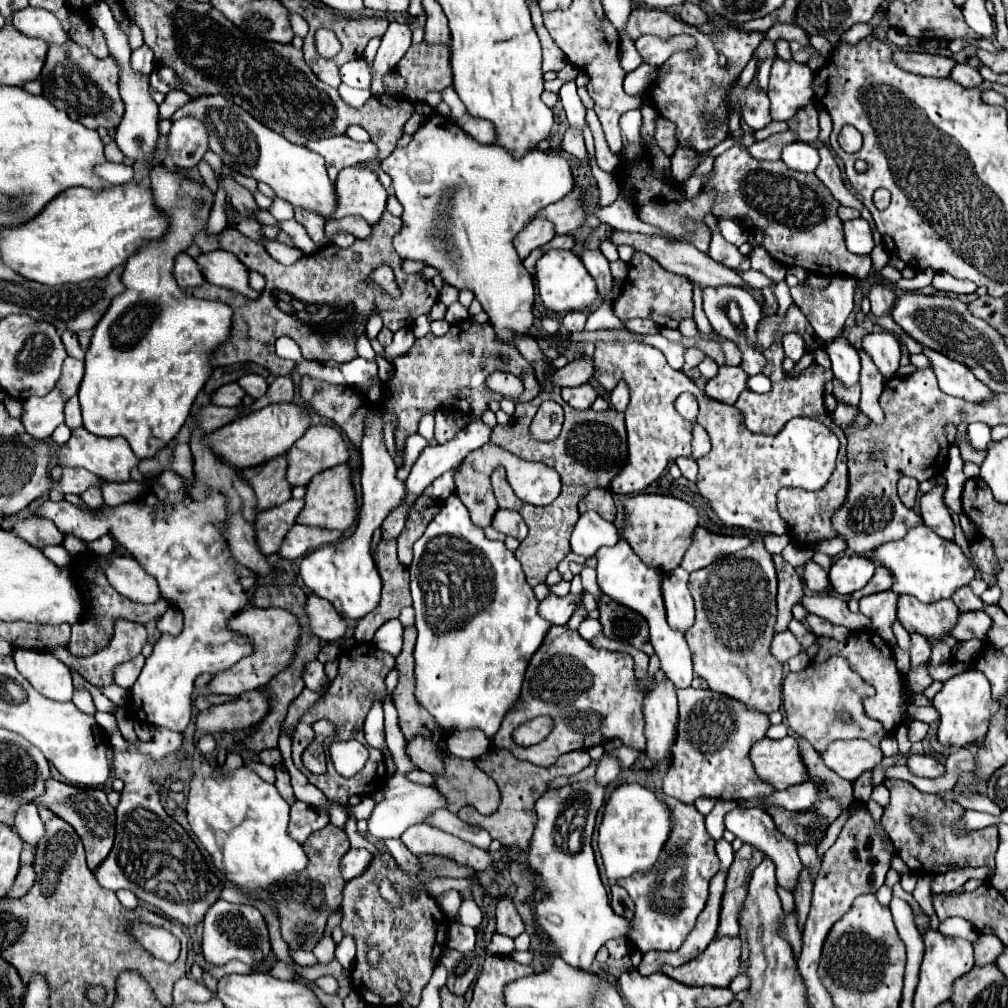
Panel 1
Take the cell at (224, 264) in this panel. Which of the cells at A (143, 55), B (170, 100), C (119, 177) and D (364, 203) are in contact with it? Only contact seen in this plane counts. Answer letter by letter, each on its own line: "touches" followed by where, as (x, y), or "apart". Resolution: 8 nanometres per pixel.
A: apart
B: apart
C: apart
D: apart

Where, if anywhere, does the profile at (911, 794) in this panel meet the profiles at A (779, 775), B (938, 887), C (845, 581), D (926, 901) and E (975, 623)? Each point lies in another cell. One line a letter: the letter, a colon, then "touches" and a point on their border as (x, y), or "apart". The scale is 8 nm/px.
A: apart
B: touches (964, 867)
C: apart
D: touches (925, 873)
E: apart

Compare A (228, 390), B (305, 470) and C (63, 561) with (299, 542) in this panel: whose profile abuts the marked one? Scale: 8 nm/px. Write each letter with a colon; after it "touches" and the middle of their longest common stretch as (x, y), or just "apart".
A: apart
B: apart
C: apart

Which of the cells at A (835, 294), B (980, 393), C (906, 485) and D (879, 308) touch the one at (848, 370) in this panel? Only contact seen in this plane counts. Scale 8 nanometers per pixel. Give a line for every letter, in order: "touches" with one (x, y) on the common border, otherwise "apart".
A: touches (833, 339)
B: apart
C: apart
D: apart

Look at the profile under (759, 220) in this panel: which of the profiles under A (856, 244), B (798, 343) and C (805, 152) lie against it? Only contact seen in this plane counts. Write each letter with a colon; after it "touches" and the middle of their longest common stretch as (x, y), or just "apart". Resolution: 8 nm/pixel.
A: touches (847, 247)
B: apart
C: touches (795, 169)

